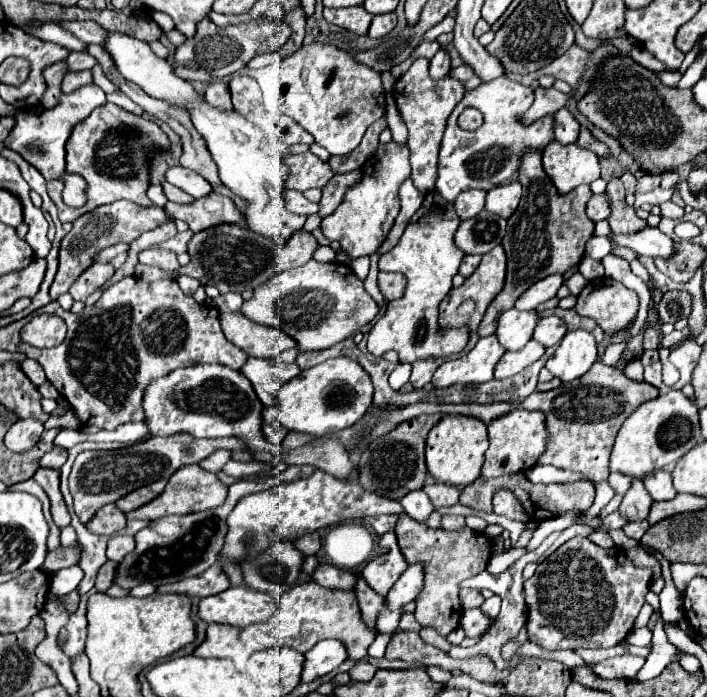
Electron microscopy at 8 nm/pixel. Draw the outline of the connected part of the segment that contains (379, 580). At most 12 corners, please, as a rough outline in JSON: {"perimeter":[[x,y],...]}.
{"perimeter":[[395,533],[379,541],[379,555],[361,573],[369,587],[387,595],[409,565]]}

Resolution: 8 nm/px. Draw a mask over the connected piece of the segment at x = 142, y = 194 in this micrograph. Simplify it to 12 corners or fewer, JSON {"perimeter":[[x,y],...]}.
{"perimeter":[[113,103],[71,129],[67,171],[89,185],[87,205],[47,193],[63,223],[127,199],[141,207],[149,163],[171,149],[153,121]]}

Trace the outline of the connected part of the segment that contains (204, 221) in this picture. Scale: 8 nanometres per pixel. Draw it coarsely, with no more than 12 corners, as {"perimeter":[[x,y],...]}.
{"perimeter":[[219,193],[191,205],[167,203],[171,219],[193,233],[213,225],[243,223],[233,201]]}

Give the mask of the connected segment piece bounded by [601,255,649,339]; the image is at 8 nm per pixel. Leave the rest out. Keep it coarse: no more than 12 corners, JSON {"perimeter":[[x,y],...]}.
{"perimeter":[[615,255],[603,261],[605,275],[639,295],[639,311],[630,330],[635,337],[647,319],[649,291],[629,263]]}

